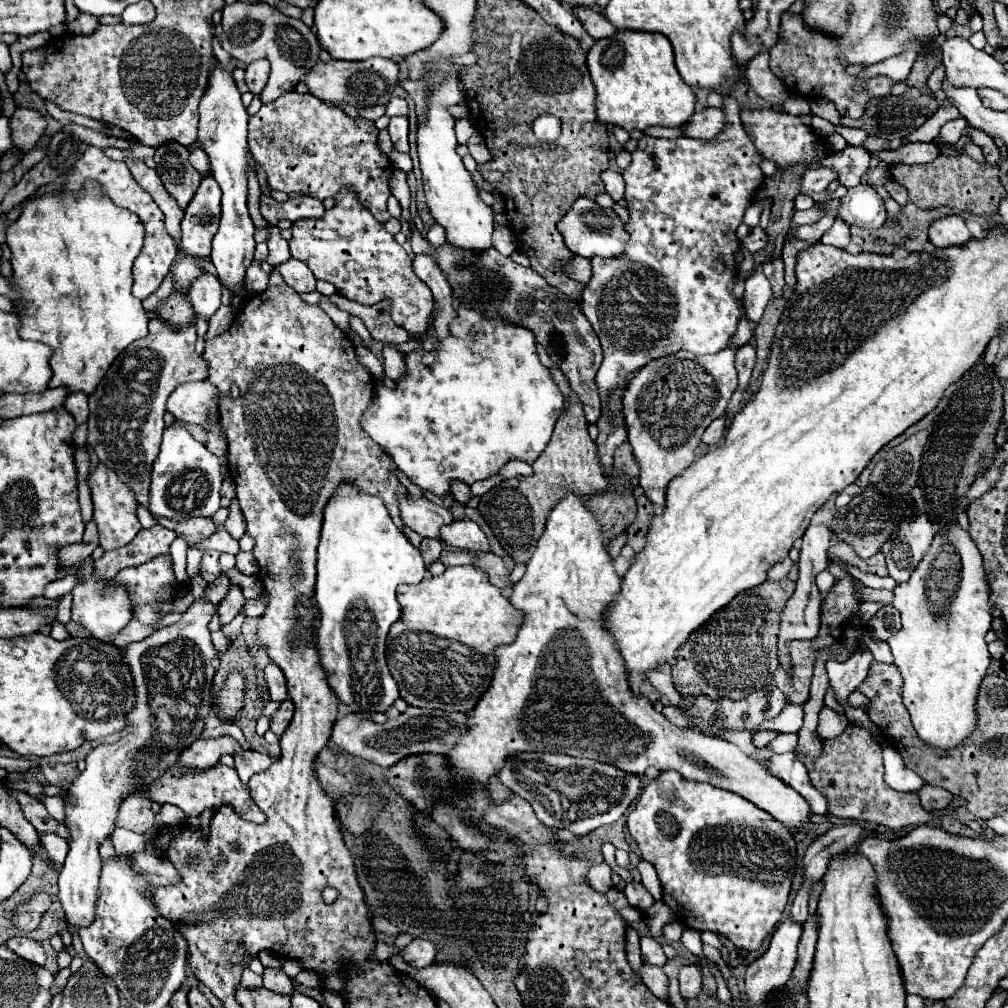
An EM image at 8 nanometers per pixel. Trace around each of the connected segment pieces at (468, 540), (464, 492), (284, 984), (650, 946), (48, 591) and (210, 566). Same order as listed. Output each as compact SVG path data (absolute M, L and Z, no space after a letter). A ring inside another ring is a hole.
M459 520L439 530L439 540L461 550L489 550L489 542L481 528L471 520Z
M455 480L455 482L451 484L451 494L453 494L453 498L455 498L459 504L463 504L463 506L471 500L469 486L463 484L463 482L459 482L459 480Z
M265 968L265 972L263 972L263 986L267 990L279 992L279 994L291 994L293 992L293 982L283 970Z
M645 936L640 939L641 956L645 964L653 964L653 966L663 966L665 964L665 954L661 944L653 938L653 936Z
M65 576L65 578L61 578L61 580L55 580L55 582L47 584L47 588L45 588L45 598L65 596L65 594L67 594L67 586L71 586L71 576Z
M211 550L203 556L201 560L201 568L199 568L199 576L205 580L205 582L213 582L217 578L217 552Z

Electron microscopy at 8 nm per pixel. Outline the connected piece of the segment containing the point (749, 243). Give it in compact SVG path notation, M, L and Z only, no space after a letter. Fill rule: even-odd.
M755 226L755 228L751 228L749 230L749 234L743 238L743 248L747 250L747 252L757 252L757 250L761 250L765 244L767 244L767 236L765 236L765 232L759 228L759 226Z

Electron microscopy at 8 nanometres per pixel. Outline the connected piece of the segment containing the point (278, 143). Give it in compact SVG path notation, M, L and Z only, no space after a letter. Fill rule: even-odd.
M287 92L279 100L263 104L261 110L249 118L249 148L251 156L263 166L267 174L267 182L273 190L281 192L297 192L305 196L313 196L319 200L335 198L341 188L353 188L359 194L359 200L371 210L371 214L385 224L391 214L387 212L387 198L391 196L389 178L393 174L391 160L381 152L377 140L377 128L373 120L351 118L337 106L327 106L319 102L319 98L311 94Z

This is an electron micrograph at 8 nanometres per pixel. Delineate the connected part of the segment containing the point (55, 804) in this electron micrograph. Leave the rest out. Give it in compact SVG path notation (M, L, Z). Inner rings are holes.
M44 796L41 803L54 819L62 824L65 824L64 803L60 796Z

